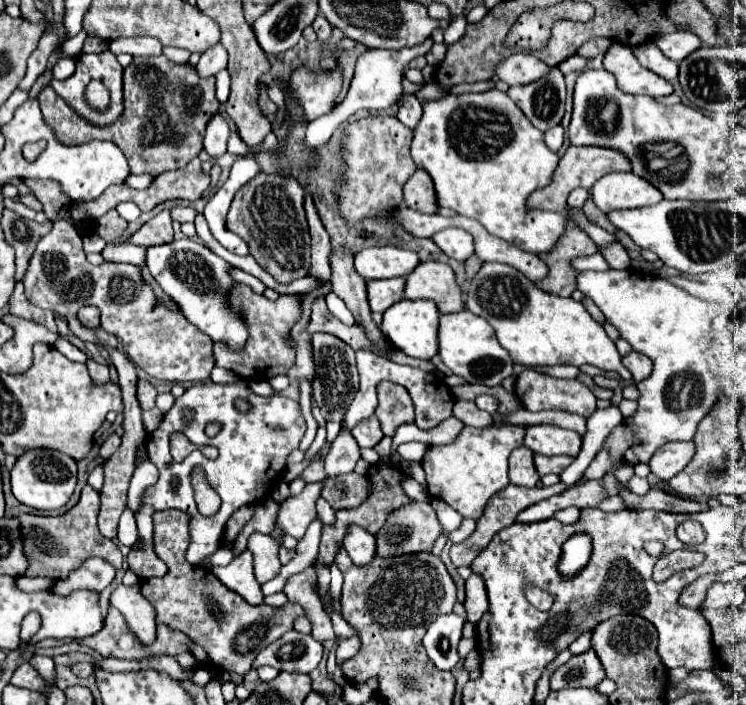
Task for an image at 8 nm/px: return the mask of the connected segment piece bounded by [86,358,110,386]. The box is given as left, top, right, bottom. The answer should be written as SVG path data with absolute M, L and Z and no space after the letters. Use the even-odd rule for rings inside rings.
M88 358L86 366L88 366L88 372L90 372L92 380L94 380L98 386L100 386L100 384L104 384L104 382L110 382L108 366L106 366L106 364L98 364L98 362L94 362L92 358Z

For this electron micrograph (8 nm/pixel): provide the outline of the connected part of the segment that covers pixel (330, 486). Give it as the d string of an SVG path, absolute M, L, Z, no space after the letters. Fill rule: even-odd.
M340 474L336 478L326 478L321 496L335 510L354 508L368 497L370 486L368 478L362 474Z

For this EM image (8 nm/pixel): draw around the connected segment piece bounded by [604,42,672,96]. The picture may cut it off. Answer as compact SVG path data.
M614 42L604 54L604 68L616 76L618 88L628 94L646 96L668 96L672 94L672 84L648 68L640 66L632 50L624 44Z

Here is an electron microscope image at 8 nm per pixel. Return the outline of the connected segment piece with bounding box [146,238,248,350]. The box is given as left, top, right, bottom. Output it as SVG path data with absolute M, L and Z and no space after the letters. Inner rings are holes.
M192 238L150 246L146 266L164 290L164 294L172 298L172 302L176 302L178 310L186 316L188 322L192 322L204 334L208 334L212 342L224 342L230 350L244 348L244 342L248 340L248 328L240 310L236 310L230 304L230 294L236 284L236 280L230 276L230 270L234 266L230 266L202 242Z

